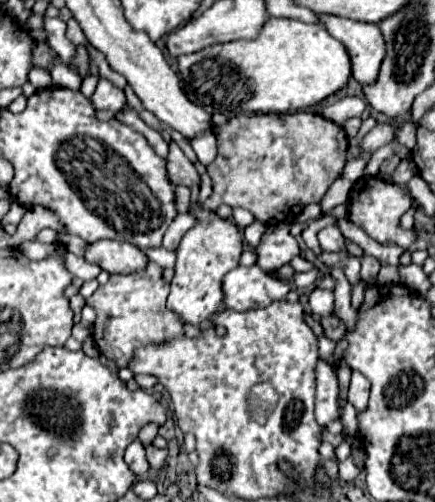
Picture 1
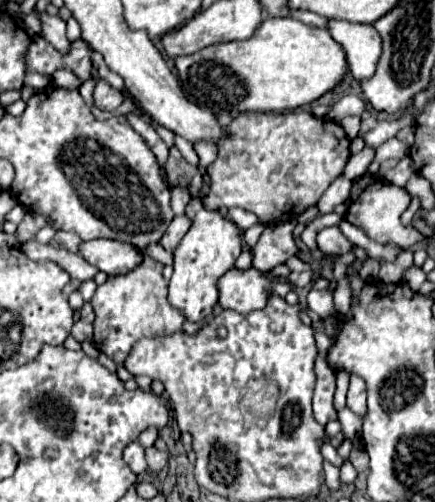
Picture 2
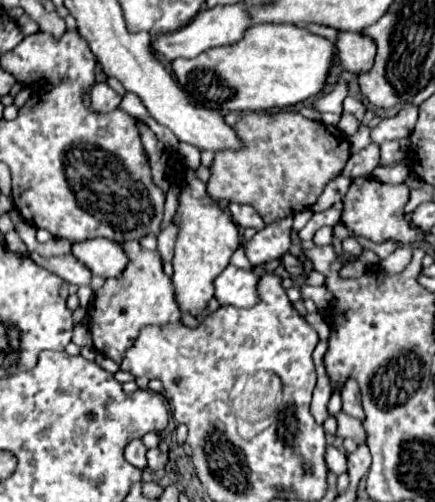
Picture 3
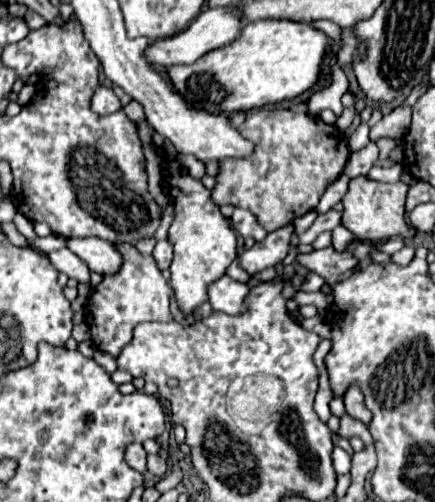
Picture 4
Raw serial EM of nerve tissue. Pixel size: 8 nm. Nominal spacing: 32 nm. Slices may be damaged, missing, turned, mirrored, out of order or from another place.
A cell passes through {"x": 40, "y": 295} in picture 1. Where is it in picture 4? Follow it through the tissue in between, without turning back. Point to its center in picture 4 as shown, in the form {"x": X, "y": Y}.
{"x": 2, "y": 299}

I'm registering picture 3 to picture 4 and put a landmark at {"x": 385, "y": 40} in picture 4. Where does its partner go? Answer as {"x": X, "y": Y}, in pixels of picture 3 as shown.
{"x": 389, "y": 44}

